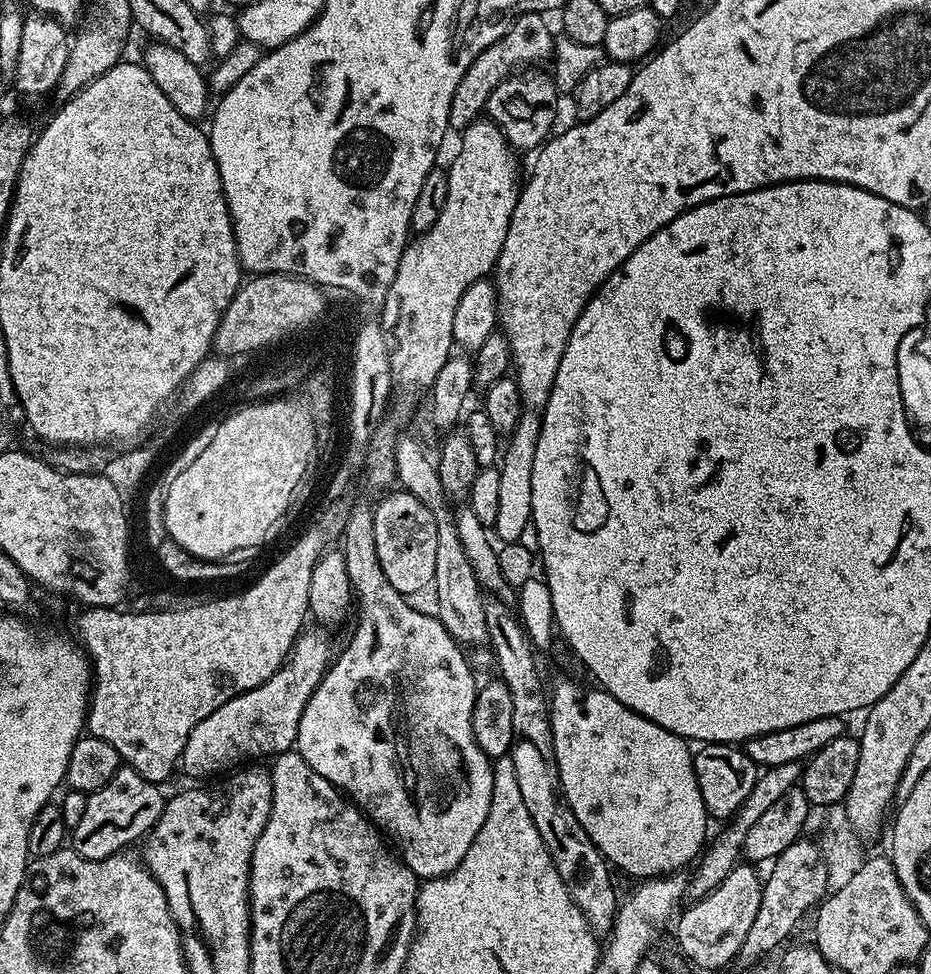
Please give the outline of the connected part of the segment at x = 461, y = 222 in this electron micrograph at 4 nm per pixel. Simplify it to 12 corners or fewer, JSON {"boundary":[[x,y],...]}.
{"boundary":[[487,118],[463,129],[438,222],[391,295],[394,408],[454,352],[454,314],[510,230],[522,175]]}

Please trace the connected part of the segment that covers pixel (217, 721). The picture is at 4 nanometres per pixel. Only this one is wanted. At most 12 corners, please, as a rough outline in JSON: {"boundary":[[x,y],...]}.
{"boundary":[[305,627],[262,686],[187,736],[181,771],[206,780],[289,751],[334,656]]}

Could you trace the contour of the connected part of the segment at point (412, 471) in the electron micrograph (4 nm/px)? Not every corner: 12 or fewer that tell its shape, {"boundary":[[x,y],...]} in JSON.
{"boundary":[[397,439],[396,480],[434,514],[435,615],[457,644],[488,639],[486,596],[433,457]]}

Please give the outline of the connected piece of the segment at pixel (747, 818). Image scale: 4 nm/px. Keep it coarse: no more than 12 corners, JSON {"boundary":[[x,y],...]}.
{"boundary":[[801,763],[765,769],[701,853],[685,897],[712,893],[739,863],[746,834],[795,787]]}

